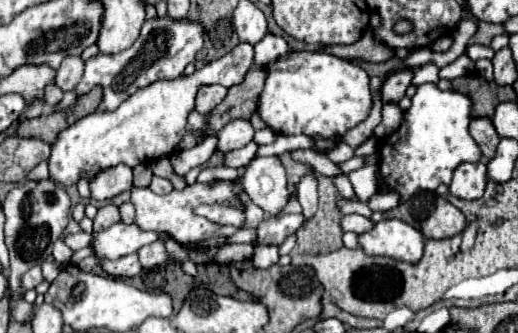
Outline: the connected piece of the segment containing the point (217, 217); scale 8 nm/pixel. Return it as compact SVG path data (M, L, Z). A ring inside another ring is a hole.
M200 205L194 209L196 215L206 217L208 221L216 223L216 225L232 225L242 229L246 225L246 213L244 213L244 205Z

